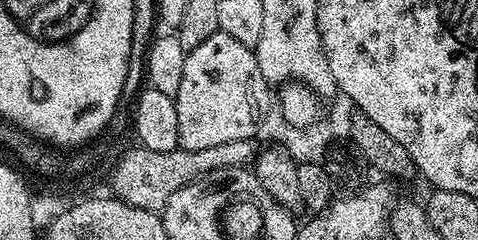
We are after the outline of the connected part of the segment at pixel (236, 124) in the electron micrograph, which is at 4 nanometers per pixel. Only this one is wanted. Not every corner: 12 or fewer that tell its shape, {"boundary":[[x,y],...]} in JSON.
{"boundary":[[217,31],[186,55],[178,147],[258,137],[273,92]]}

